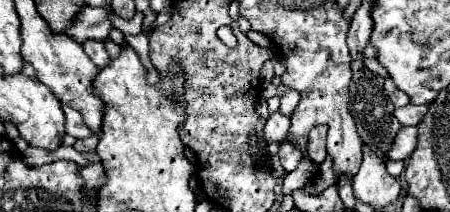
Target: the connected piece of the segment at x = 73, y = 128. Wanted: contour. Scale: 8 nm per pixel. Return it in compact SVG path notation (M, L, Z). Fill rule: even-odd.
M63 106L63 112L65 112L65 118L67 118L67 122L65 122L67 134L71 134L71 136L75 136L75 138L87 138L87 136L93 134L93 132L85 126L85 122L83 122L83 118L81 118L81 114L79 114L77 110L73 110L71 106Z

